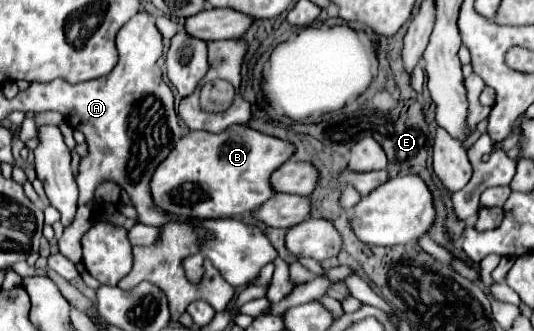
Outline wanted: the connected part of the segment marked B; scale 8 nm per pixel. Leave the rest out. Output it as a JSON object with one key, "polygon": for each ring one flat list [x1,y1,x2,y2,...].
{"polygon":[[230,126,220,134,190,132,156,168,150,184,154,204,178,218,212,220,252,212,272,194,270,174,294,154,290,142,246,126]]}

